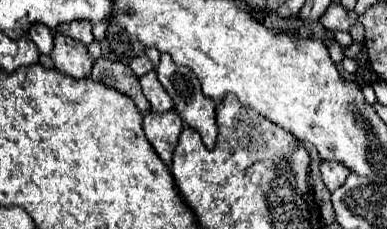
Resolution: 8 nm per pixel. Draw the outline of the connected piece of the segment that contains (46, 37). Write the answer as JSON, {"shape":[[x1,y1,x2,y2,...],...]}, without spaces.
{"shape":[[33,24,29,36,33,38,33,42,43,54,49,54,53,50,53,32,45,24]]}

